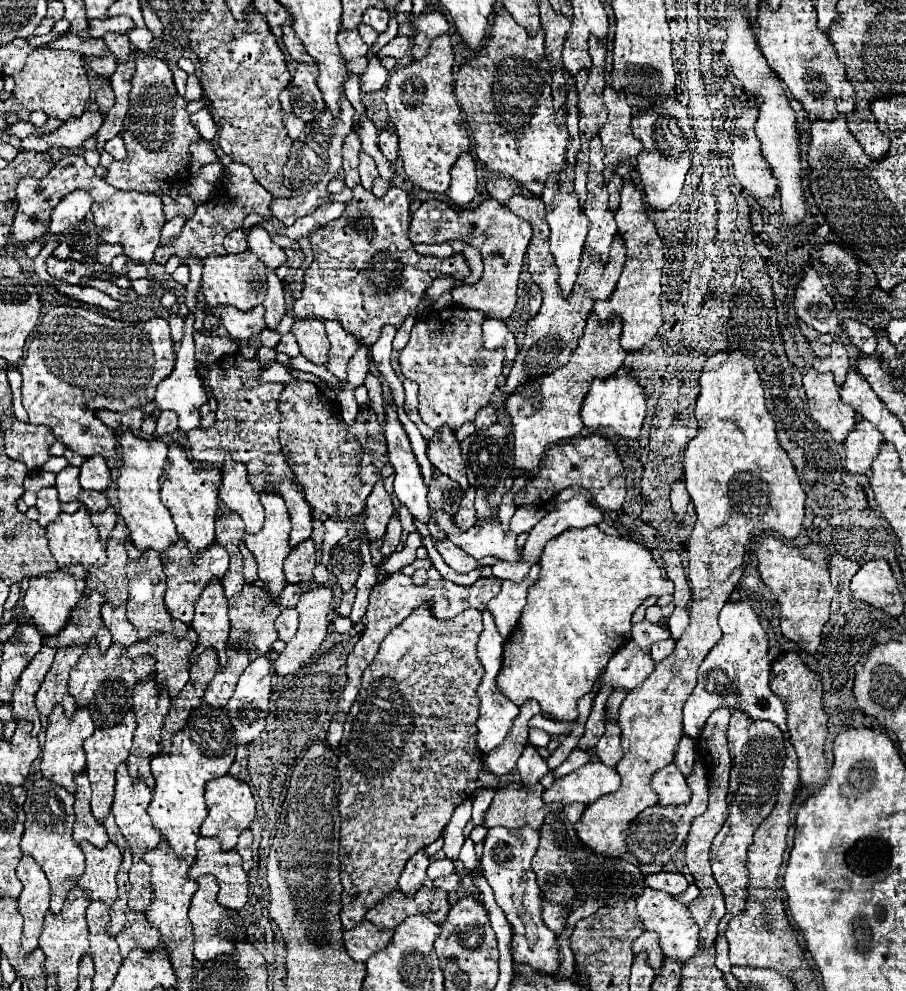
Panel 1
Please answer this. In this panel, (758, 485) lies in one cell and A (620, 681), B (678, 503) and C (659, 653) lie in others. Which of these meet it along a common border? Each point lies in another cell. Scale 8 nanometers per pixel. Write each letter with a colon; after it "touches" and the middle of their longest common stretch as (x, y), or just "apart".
A: touches (643, 680)
B: touches (686, 489)
C: touches (668, 655)

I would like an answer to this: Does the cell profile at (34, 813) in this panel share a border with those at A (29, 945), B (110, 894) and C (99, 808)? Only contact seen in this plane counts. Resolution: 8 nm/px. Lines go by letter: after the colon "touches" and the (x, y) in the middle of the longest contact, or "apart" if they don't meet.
A: touches (44, 874)
B: touches (85, 864)
C: apart

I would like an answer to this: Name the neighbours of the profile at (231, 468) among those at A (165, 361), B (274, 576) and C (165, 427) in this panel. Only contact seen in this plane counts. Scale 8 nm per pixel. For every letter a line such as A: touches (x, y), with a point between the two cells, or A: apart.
A: apart
B: touches (264, 516)
C: apart

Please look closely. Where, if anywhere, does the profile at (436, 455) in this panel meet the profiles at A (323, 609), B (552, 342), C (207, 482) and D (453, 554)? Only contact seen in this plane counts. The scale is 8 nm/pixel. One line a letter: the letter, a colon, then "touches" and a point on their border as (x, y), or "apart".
A: apart
B: apart
C: apart
D: apart

